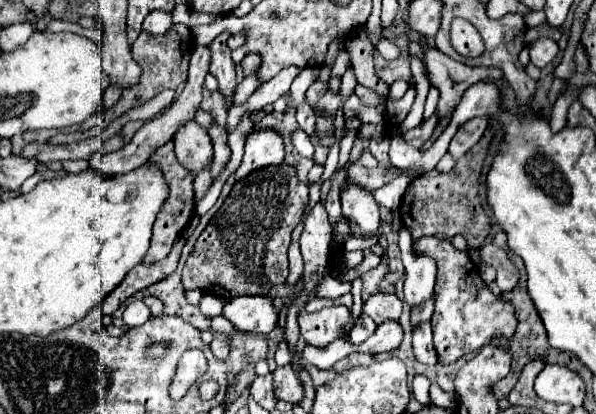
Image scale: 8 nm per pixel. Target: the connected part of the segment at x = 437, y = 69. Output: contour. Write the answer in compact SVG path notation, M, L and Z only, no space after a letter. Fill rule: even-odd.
M426 37L418 39L422 51L424 51L424 63L428 69L428 79L432 85L440 89L440 101L438 101L438 115L444 119L452 109L458 105L462 93L478 83L478 81L498 81L502 79L502 71L496 67L470 67L462 65L442 51L428 45Z

